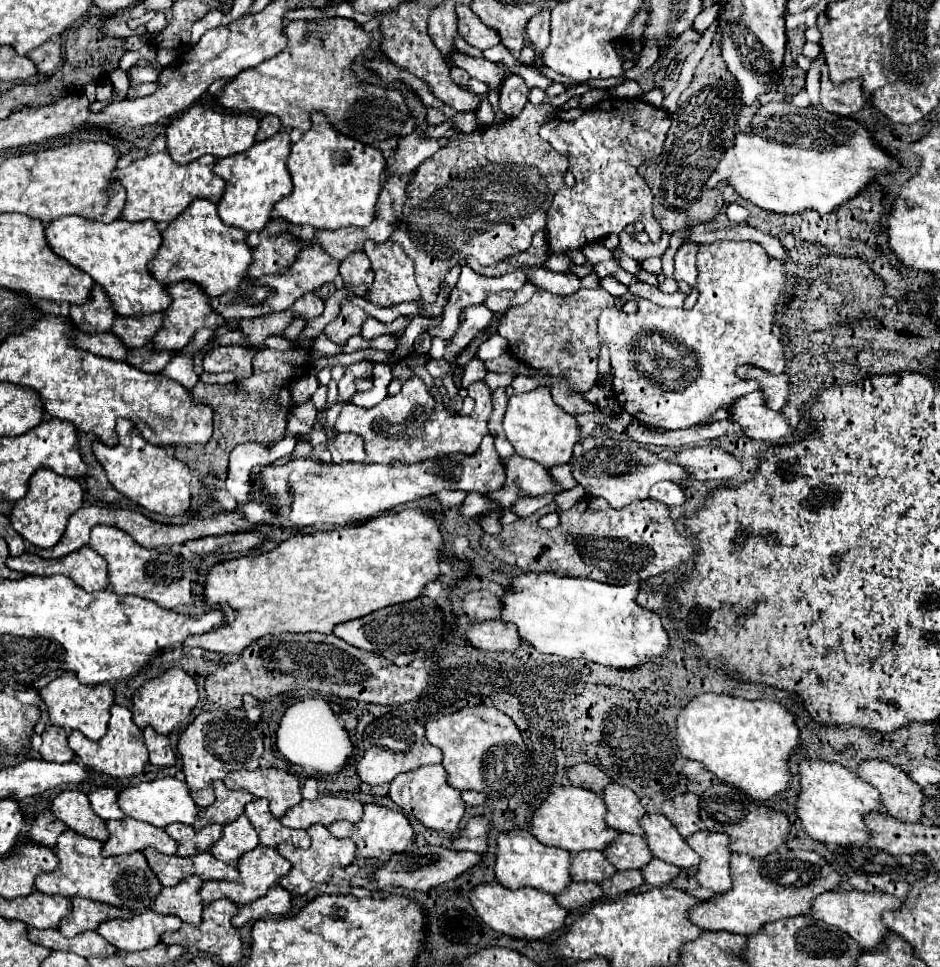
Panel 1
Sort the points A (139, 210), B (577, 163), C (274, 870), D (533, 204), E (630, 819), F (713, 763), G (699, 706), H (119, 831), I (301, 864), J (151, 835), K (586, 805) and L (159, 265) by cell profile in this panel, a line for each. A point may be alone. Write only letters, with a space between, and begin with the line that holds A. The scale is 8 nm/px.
A
B
C
D
E
F G
H J
I
K
L

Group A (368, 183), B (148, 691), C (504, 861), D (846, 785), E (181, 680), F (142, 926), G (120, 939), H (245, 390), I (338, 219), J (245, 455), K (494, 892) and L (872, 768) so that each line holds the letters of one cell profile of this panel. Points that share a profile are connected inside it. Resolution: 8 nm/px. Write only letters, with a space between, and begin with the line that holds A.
A I
B E
C
D
F G
H
J
K
L

